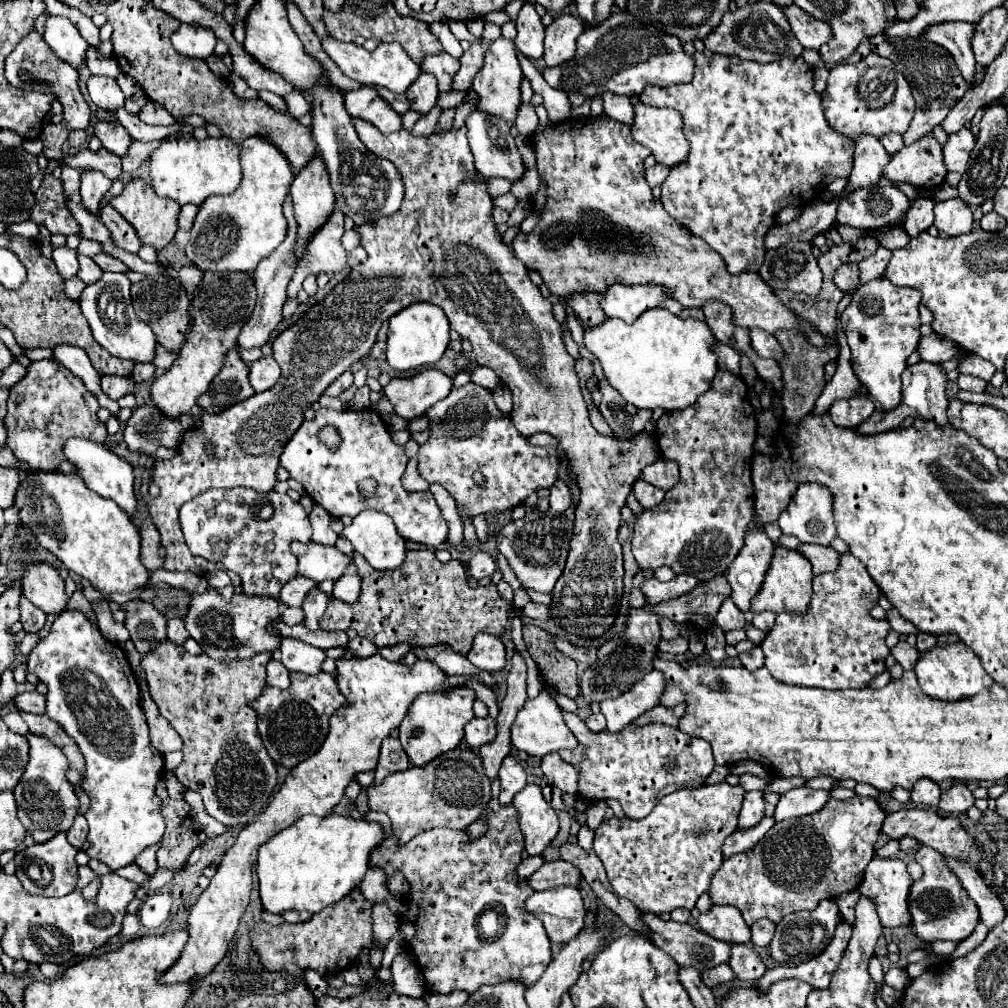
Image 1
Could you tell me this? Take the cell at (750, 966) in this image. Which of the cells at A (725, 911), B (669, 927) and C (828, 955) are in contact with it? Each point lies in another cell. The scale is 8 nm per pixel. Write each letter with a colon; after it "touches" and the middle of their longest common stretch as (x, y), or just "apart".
A: touches (740, 943)
B: touches (730, 953)
C: touches (761, 976)

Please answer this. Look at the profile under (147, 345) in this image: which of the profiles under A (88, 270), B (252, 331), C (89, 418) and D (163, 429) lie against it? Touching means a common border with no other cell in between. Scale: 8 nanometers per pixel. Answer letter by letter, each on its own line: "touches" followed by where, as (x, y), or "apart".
A: touches (97, 281)
B: apart
C: apart
D: apart

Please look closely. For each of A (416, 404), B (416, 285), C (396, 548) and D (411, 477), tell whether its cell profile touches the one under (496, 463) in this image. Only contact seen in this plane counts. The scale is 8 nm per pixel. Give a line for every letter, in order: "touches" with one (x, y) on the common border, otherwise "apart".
A: touches (437, 401)
B: touches (515, 427)
C: apart
D: touches (419, 472)

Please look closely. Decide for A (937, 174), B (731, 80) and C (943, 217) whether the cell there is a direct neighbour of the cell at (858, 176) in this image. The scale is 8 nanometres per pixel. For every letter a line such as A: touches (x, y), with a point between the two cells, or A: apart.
A: touches (884, 166)
B: touches (852, 160)
C: apart

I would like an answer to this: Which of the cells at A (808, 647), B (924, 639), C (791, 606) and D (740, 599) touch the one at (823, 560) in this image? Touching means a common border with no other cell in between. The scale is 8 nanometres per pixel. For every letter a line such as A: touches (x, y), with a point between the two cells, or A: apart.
A: touches (832, 570)
B: apart
C: touches (807, 560)
D: apart

